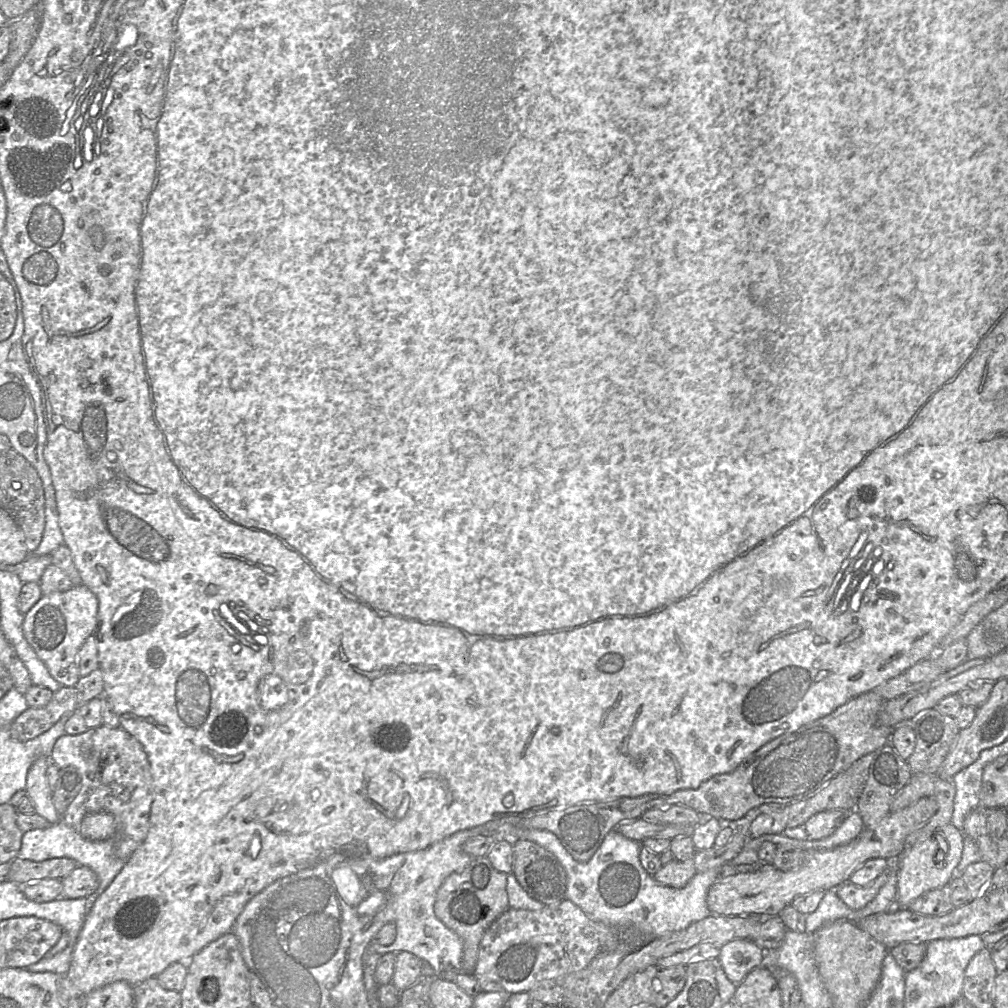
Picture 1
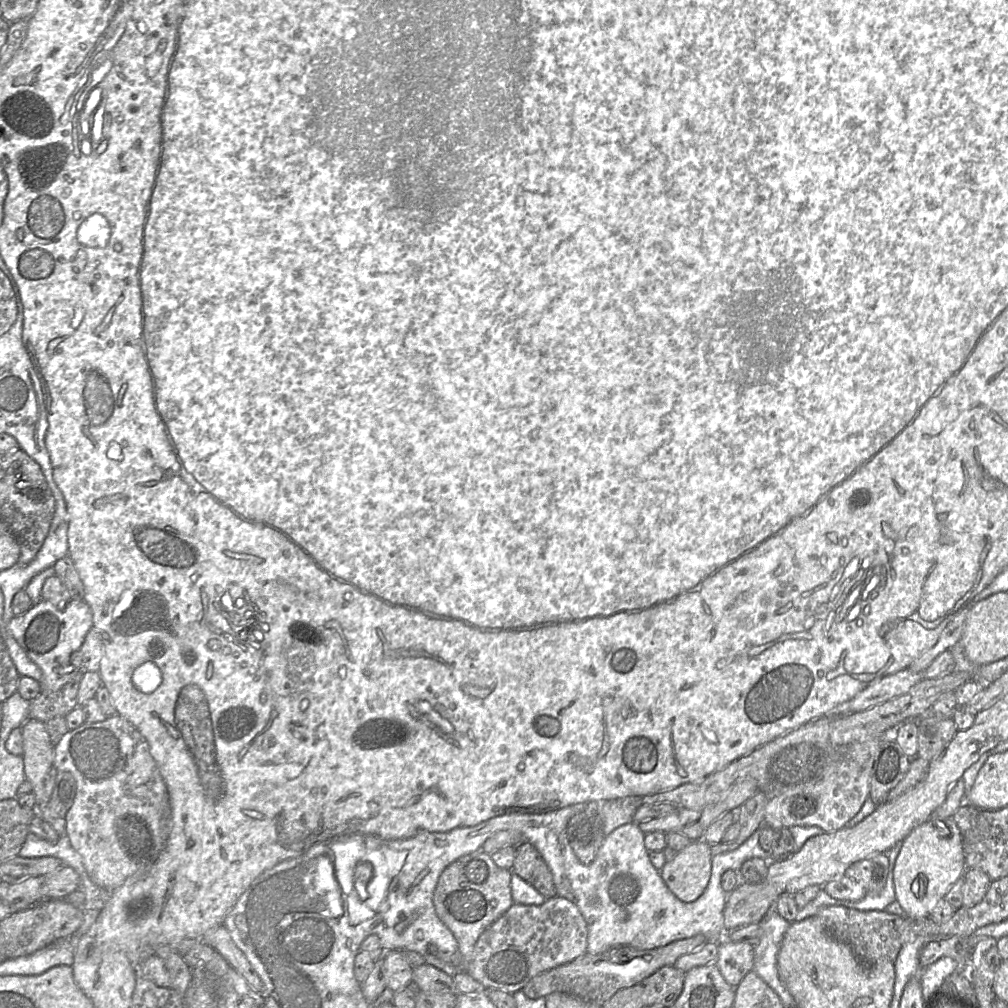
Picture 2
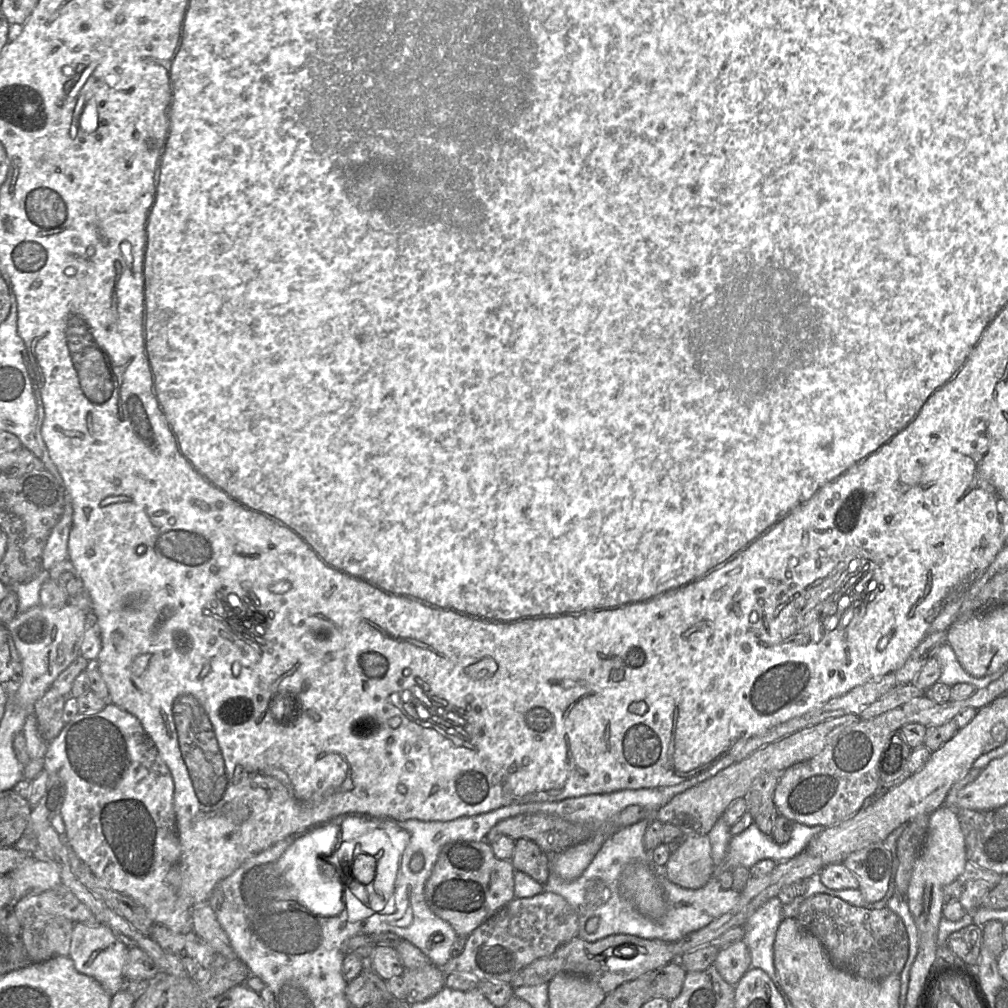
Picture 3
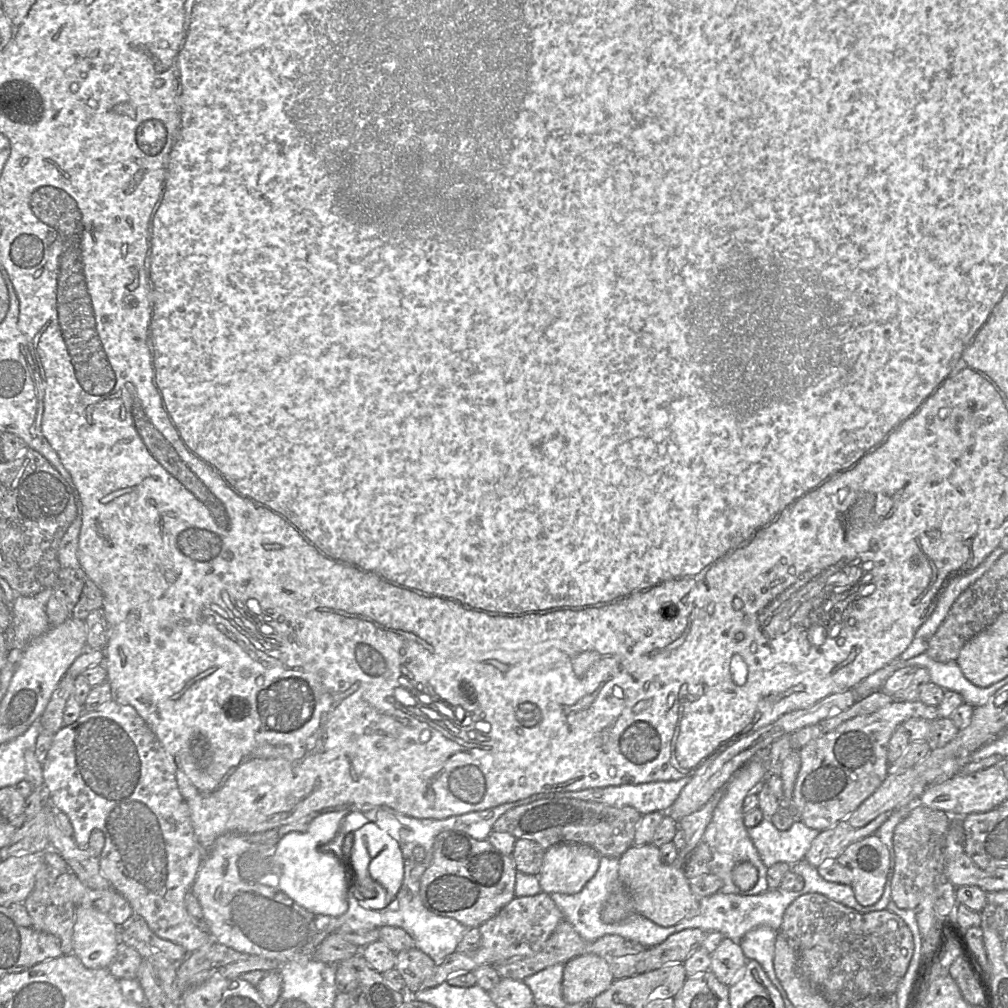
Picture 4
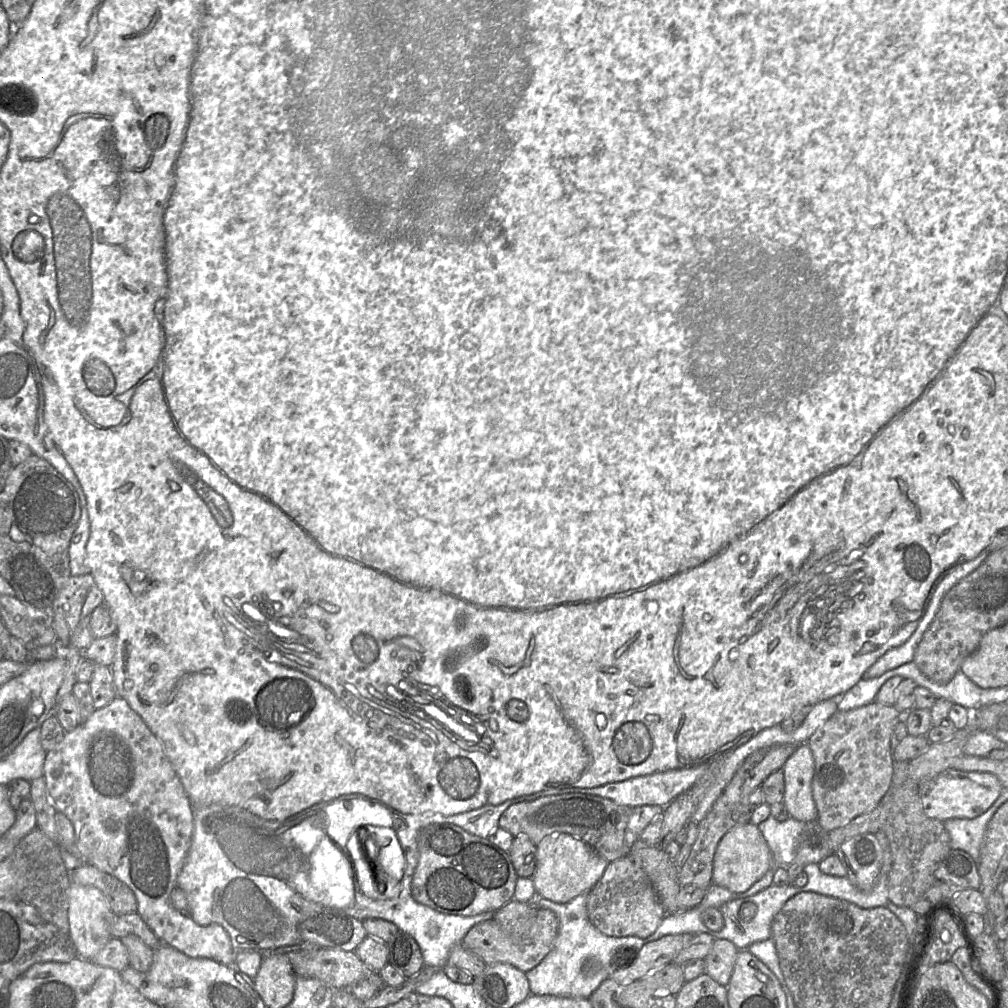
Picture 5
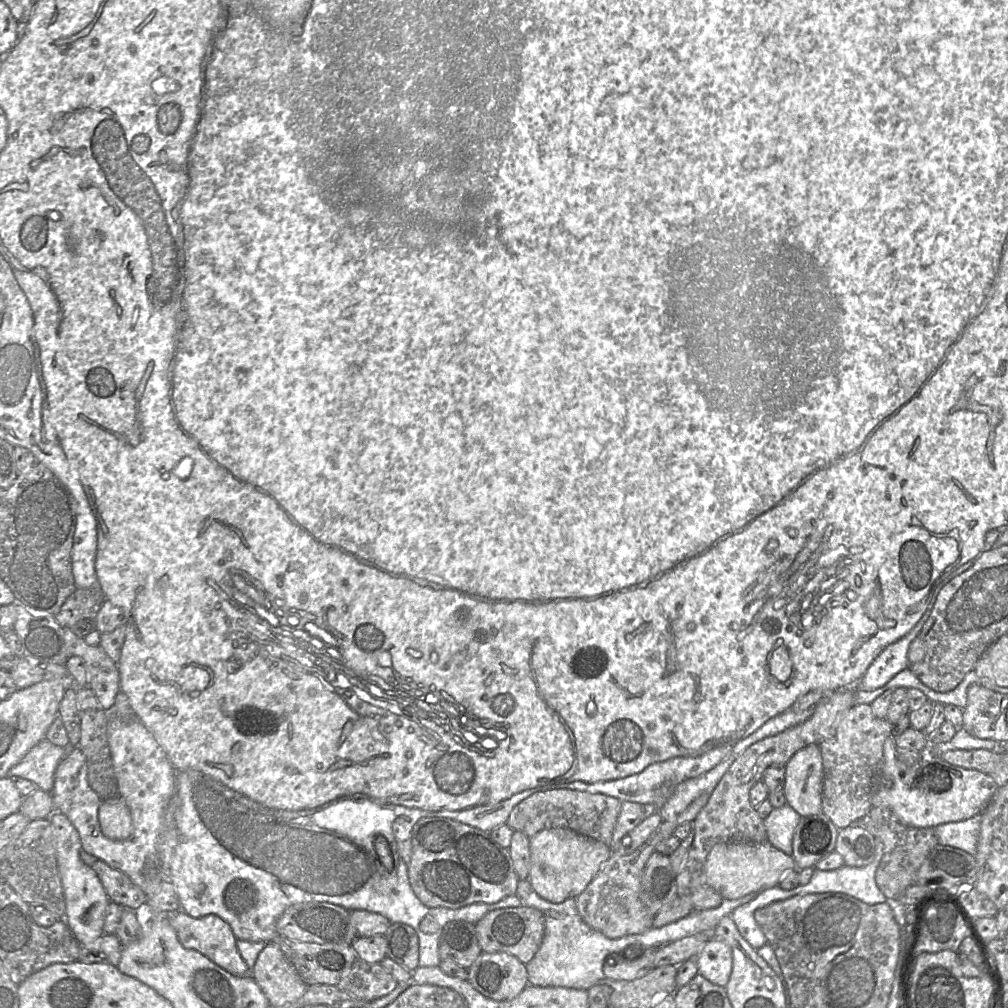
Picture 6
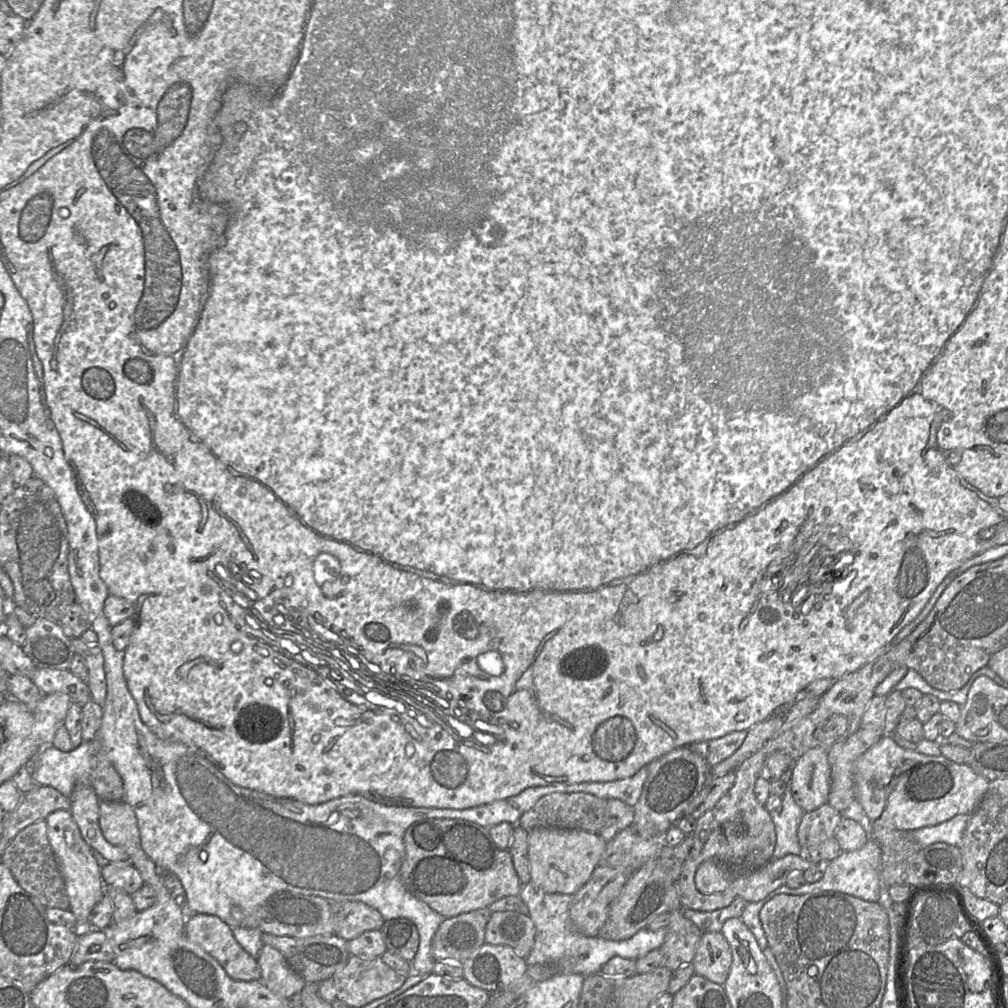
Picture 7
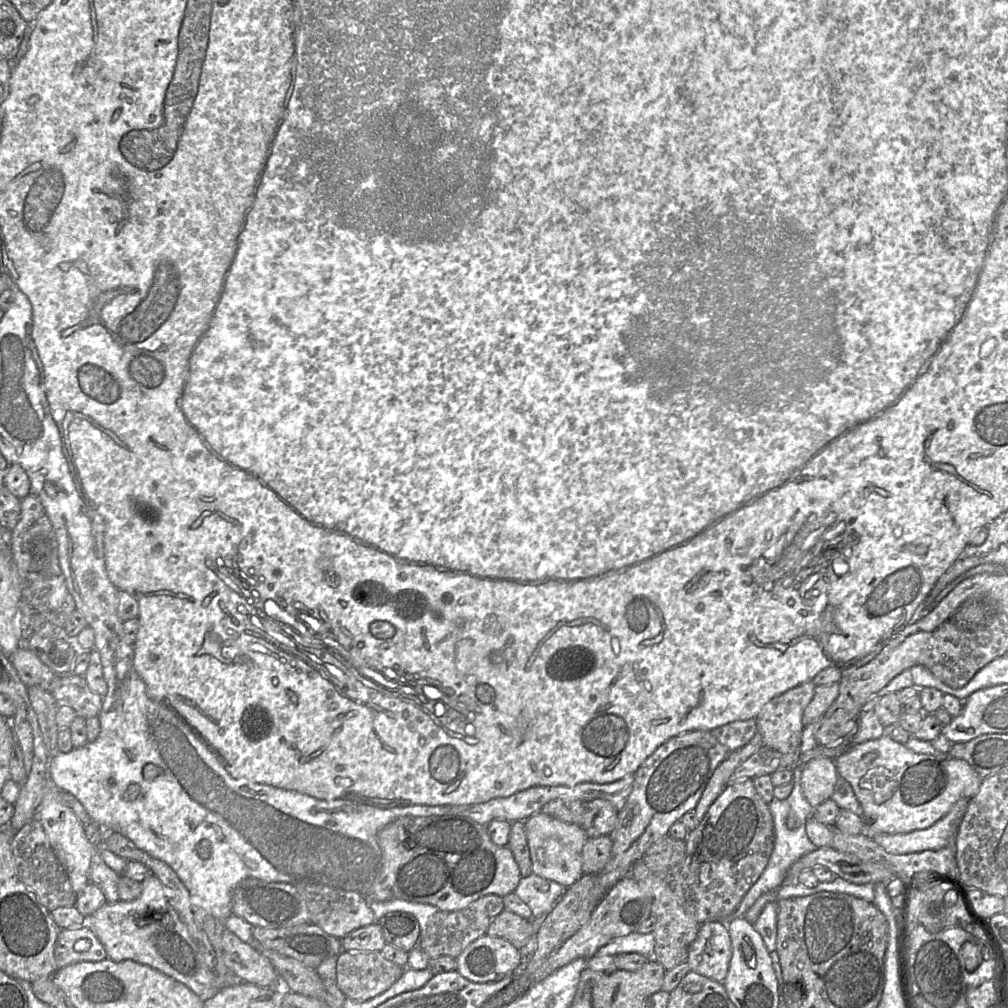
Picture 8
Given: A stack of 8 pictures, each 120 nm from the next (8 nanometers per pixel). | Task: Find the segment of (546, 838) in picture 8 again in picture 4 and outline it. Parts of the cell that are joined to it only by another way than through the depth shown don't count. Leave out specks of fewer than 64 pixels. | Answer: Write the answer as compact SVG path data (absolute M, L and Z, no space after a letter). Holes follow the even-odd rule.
M558 843L544 852L538 875L545 893L575 894L595 875L601 855L578 843Z

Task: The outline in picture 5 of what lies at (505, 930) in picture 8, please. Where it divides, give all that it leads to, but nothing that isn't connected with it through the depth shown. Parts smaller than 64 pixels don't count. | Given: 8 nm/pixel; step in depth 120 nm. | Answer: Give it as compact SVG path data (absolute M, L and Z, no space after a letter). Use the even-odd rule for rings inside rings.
M538 907L535 921L526 939L512 938L494 919L489 919L473 926L463 937L461 944L483 960L486 965L506 963L523 972L528 972L551 951L558 935L558 928L559 920L555 913Z

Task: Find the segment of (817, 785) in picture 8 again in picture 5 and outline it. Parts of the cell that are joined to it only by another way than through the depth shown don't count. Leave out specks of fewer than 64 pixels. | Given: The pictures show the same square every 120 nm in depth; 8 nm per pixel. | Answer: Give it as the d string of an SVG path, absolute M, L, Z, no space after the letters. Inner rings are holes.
M808 744L797 746L781 770L785 783L783 803L789 816L805 823L816 821L818 811L811 787L815 762Z

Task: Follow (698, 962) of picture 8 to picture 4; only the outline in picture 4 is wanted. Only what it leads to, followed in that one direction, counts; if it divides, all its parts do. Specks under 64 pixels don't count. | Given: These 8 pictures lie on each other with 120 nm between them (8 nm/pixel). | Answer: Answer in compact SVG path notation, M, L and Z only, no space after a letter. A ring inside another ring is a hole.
M724 938L710 957L710 971L727 986L735 982L747 963L740 943L730 938Z

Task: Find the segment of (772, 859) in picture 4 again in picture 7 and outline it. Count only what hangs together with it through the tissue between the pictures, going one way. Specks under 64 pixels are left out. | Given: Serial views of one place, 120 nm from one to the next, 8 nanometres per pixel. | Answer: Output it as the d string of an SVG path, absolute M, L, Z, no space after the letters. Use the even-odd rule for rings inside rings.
M788 784L787 791L782 796L781 806L769 812L776 832L773 859L782 858L787 854L805 855L797 837L803 813L803 809L794 801Z

